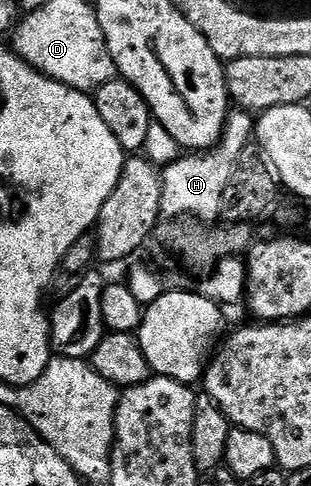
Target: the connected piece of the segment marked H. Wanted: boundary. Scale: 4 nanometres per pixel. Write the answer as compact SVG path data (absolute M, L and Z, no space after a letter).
M233 107L228 110L226 127L218 145L212 150L201 153L181 155L173 163L162 168L161 213L166 220L177 217L197 217L208 225L216 224L220 220L221 199L224 188L228 186L229 179L238 164L241 151L252 144L256 127L254 116L245 109Z

